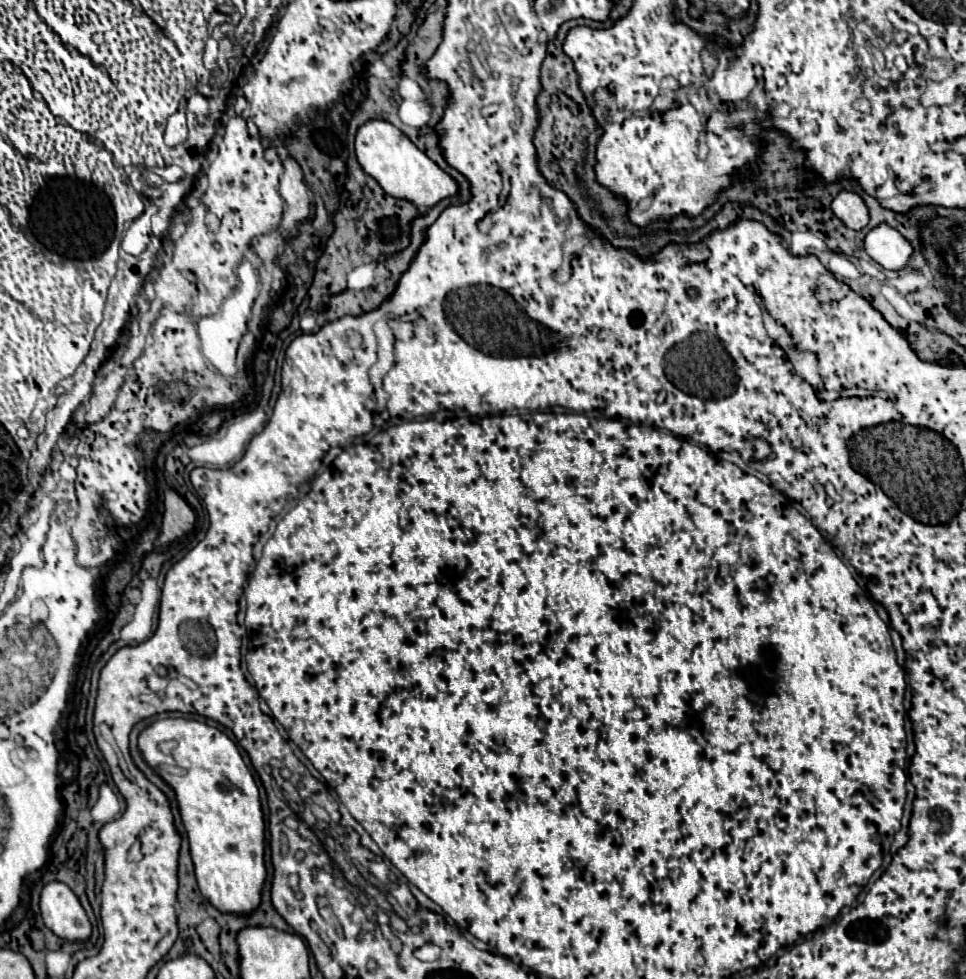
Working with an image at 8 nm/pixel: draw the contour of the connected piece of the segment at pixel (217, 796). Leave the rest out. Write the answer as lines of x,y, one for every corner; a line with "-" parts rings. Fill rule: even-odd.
160,719
138,735
138,751
144,761
174,789
184,829
188,833
190,857
194,861
200,893
224,913
250,913
260,903
260,889
266,879
264,867
264,815
254,777
242,761
238,747
220,729
194,719
-
164,745
176,745
164,753

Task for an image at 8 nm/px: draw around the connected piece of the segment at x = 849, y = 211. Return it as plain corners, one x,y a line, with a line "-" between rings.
850,191
838,193
838,197
832,203
832,211
850,229
858,231
868,225
868,209
866,209
864,201
860,199
860,195
856,195
856,193
850,193

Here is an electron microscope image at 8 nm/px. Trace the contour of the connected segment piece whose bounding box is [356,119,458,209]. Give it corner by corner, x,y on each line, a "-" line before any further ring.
372,119
358,127
356,157
360,167
370,177
374,177
388,195
412,201
424,209
430,209
440,199
454,195
458,189
456,181
448,173
444,173
432,159
428,159
400,129
382,119

